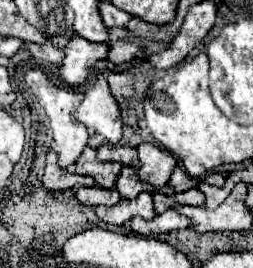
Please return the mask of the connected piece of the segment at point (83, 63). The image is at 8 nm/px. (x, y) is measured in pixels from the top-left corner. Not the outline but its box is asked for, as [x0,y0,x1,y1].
[57,36,107,84]

